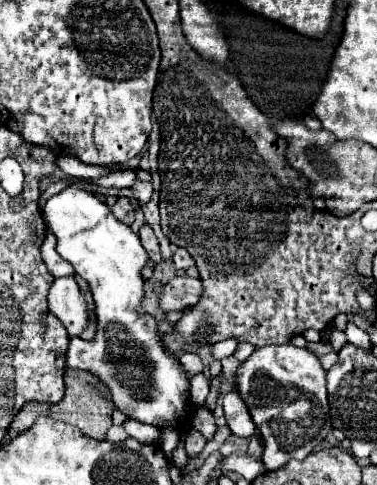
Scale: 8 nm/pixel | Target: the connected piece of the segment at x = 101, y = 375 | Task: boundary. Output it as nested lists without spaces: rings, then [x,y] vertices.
[[[66,187],[64,191],[52,195],[44,205],[44,219],[50,231],[58,239],[56,251],[60,253],[62,259],[72,263],[74,271],[82,279],[88,281],[96,305],[96,323],[98,323],[96,335],[92,341],[70,337],[70,345],[66,351],[66,365],[94,373],[110,389],[114,407],[118,411],[124,411],[130,419],[148,423],[160,431],[172,427],[174,431],[184,433],[190,427],[188,373],[182,367],[182,363],[176,359],[176,355],[166,353],[166,349],[162,349],[162,333],[158,331],[158,321],[142,309],[142,301],[144,301],[142,269],[148,265],[148,255],[140,243],[138,233],[134,233],[128,225],[120,223],[112,215],[110,207],[102,203],[96,195],[76,187]]]

